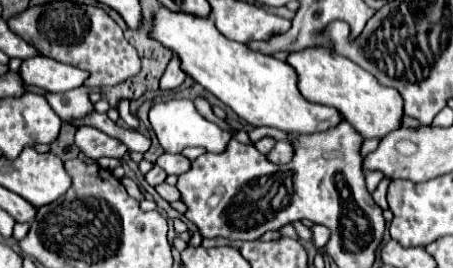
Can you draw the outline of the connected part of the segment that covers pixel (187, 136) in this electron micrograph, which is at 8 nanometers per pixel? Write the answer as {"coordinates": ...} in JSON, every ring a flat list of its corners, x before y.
{"coordinates":[[171,98,171,100,163,100,153,104,153,108,149,110,149,122,159,138,159,144,163,146,165,152,181,152,187,146,199,146,205,148,207,152,213,154,221,154,227,148,227,142,231,140,231,134,221,130,219,126,215,126,213,122,205,120,193,106,191,100,187,98]]}

